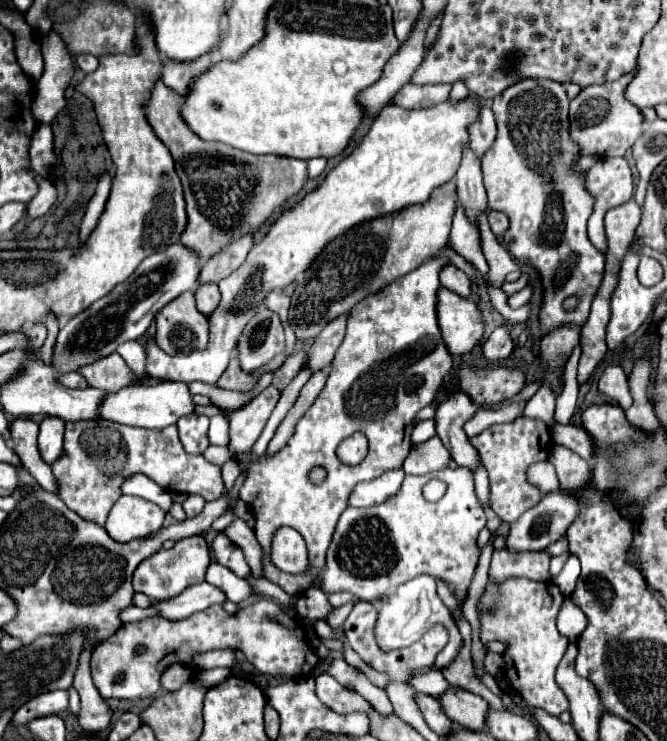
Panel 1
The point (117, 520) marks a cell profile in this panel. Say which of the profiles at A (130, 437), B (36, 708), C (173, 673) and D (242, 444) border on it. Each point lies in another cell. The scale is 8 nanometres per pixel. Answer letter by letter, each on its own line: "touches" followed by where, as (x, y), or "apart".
A: touches (110, 510)
B: apart
C: apart
D: apart

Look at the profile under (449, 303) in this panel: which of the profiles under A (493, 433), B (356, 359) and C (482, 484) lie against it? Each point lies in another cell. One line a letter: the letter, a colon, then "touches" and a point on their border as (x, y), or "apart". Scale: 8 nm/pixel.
A: apart
B: touches (440, 328)
C: apart

